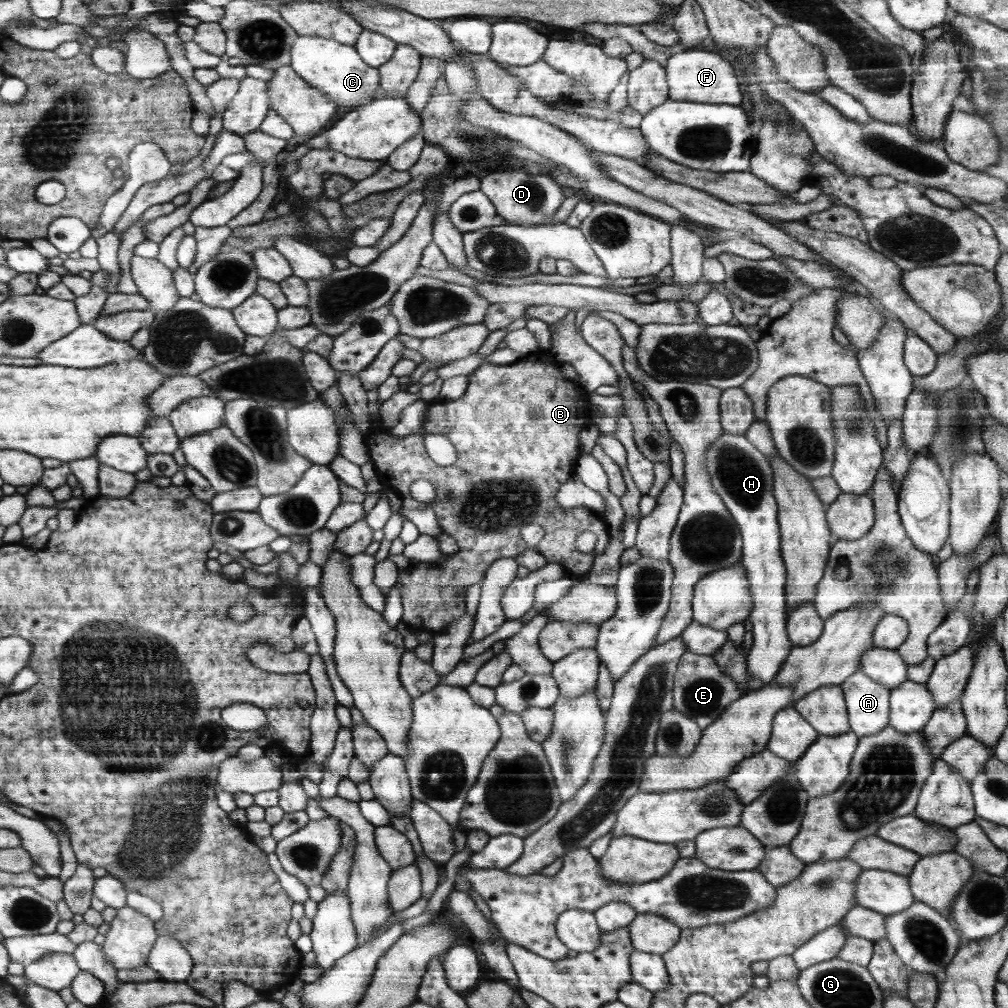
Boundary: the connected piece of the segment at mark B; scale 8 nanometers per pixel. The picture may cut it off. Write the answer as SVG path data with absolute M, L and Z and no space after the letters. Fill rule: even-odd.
M538 350L534 353L528 353L519 359L517 362L510 364L482 364L480 365L472 374L468 375L468 386L466 392L456 400L449 401L432 401L431 405L426 408L426 416L424 416L424 422L422 422L422 428L419 429L417 433L409 434L405 436L404 439L394 439L392 435L388 436L388 434L382 434L382 436L378 436L378 431L376 428L373 428L372 431L366 436L366 445L369 448L369 455L373 465L375 466L377 472L377 479L380 481L380 484L384 488L390 488L391 490L396 491L402 500L402 506L407 509L418 509L422 510L423 508L433 508L435 515L437 516L438 524L442 530L442 532L448 534L448 536L452 536L454 540L456 540L459 550L454 555L444 556L444 559L438 561L437 563L442 563L442 566L424 566L424 562L418 562L413 564L409 568L405 568L402 571L399 571L399 589L401 594L401 603L403 606L403 617L401 620L408 624L409 626L418 626L418 628L428 628L428 630L440 630L440 628L446 628L448 626L448 620L458 620L464 616L464 596L460 598L460 596L456 596L456 592L448 592L448 594L444 594L444 592L434 592L436 588L444 588L444 586L472 586L472 584L481 583L485 578L485 575L488 573L488 568L502 558L514 558L516 559L522 552L526 552L528 550L527 543L521 537L520 531L523 526L527 524L539 524L544 529L544 536L541 538L540 542L535 545L534 550L541 554L546 559L548 563L561 564L568 575L576 577L577 574L584 574L584 572L588 573L588 570L592 568L592 562L594 562L596 556L600 556L600 554L604 553L606 546L608 546L608 540L610 540L610 536L608 536L608 530L606 530L606 524L602 522L602 520L598 520L598 518L594 518L594 514L592 514L592 510L586 507L576 507L573 509L565 509L561 506L561 504L557 501L557 492L561 490L561 486L568 482L568 479L575 473L574 472L574 460L578 458L578 452L580 452L580 443L579 443L579 432L582 432L584 429L588 429L593 425L594 418L594 409L590 404L590 392L582 391L580 392L580 388L576 386L576 382L572 384L572 382L568 382L568 379L564 380L562 378L562 374L560 374L560 370L558 370L558 364L556 364L556 360L548 354L549 350ZM431 438L438 438L443 443L453 446L457 450L457 459L456 462L453 462L451 465L444 466L436 464L430 457L427 451L425 450L426 442ZM417 480L428 480L434 485L436 488L436 496L434 500L431 500L429 503L418 502L411 498L410 485L414 484ZM585 530L589 530L593 532L597 536L597 541L595 544L594 551L592 553L582 553L576 550L575 542L576 537ZM448 600L448 608L456 608L456 610L442 610L442 604Z

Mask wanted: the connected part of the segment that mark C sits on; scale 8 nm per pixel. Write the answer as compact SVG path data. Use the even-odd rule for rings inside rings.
M297 35L290 56L290 65L298 76L308 81L314 88L321 89L336 104L354 108L373 102L374 90L378 88L378 82L380 82L379 68L366 64L354 47L319 36Z

